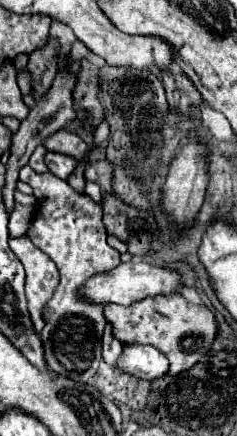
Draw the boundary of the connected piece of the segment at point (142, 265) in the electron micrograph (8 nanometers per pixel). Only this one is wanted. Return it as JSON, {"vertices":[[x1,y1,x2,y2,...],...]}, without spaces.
{"vertices":[[133,258,131,262,127,264,119,264,117,268,113,270,107,270,103,274,95,274,93,278,89,278,81,288,79,288,79,296,91,304,121,304,121,306,129,306,137,300,143,300,147,296,155,296,155,294,173,294,173,292,179,292,181,284,179,284,181,276,173,270,167,270,167,268,157,268,157,266,151,266,149,262,145,260,139,260,139,258]]}

